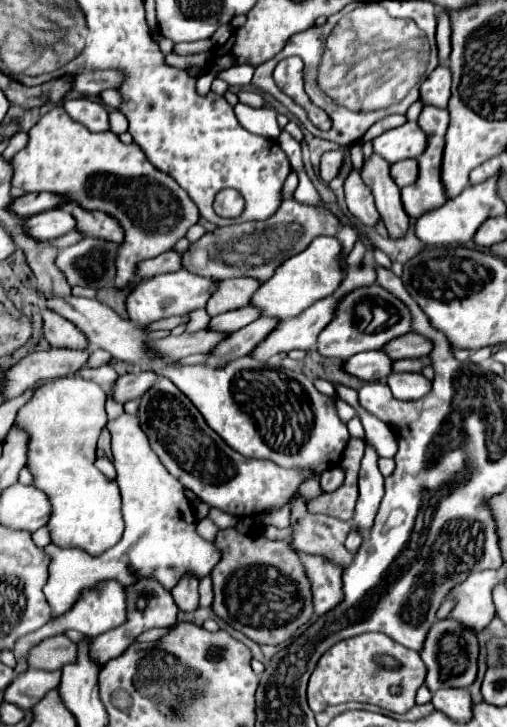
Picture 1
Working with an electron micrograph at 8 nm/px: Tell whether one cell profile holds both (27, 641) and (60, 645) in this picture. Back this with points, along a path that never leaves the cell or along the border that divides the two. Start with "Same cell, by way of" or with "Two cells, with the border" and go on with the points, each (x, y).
Two cells, with the border (29, 668), (27, 664), (27, 656), (29, 650), (34, 645), (37, 645), (38, 643), (40, 643), (40, 641), (43, 641), (48, 637), (64, 634)

